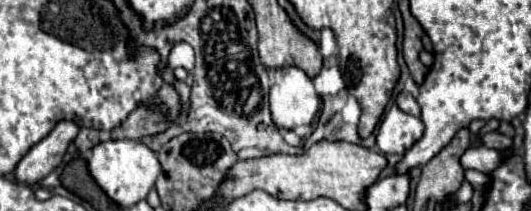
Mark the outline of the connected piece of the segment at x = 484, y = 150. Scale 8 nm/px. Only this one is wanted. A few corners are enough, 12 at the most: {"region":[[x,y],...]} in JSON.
{"region":[[471,145],[461,155],[465,168],[489,174],[501,153],[485,145]]}

